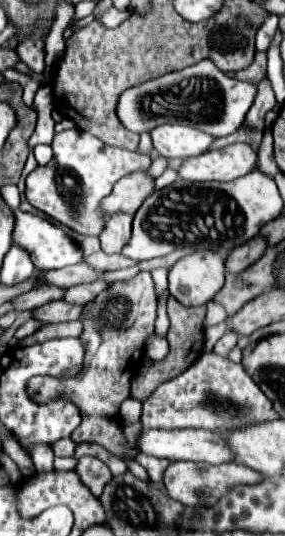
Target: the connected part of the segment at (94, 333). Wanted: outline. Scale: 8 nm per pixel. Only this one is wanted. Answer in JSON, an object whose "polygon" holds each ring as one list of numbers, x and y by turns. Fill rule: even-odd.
{"polygon":[[139,273,129,281,113,283,109,291,95,297,95,301,83,307,83,333,85,345,85,369,75,379,59,381,51,377,31,377,27,381,27,395,35,403,47,403,57,395,69,395,83,411,83,423,71,439,75,443,99,443,119,459,135,459,137,447,131,447,123,435,119,419,119,405,129,397,131,381,143,361,143,345,153,335,157,319,157,297,153,289,151,273]]}

